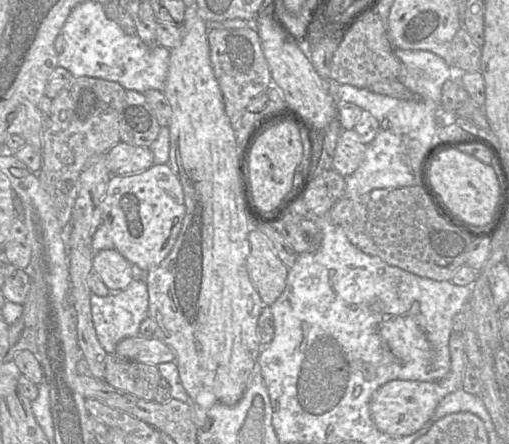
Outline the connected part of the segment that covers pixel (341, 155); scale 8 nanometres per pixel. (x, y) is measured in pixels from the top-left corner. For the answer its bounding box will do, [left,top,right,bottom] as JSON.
[332,130,366,177]

